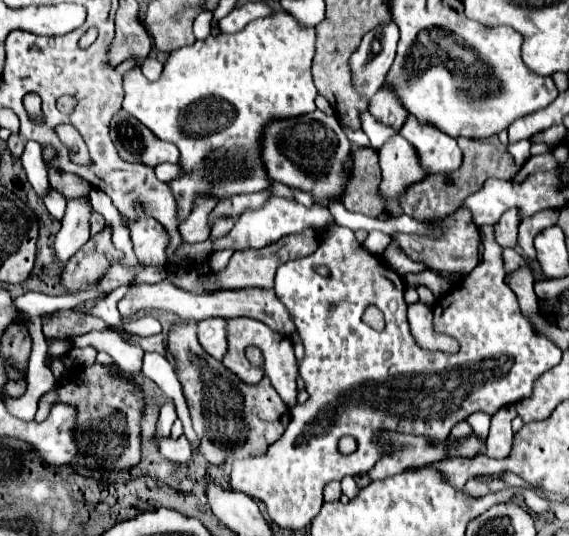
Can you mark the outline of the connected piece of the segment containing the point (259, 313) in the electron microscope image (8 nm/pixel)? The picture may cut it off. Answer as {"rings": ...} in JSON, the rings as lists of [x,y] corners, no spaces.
{"rings":[[[163,279],[153,285],[147,285],[147,283],[135,285],[135,287],[131,287],[129,295],[123,301],[119,301],[119,313],[123,317],[135,315],[139,309],[167,309],[167,311],[173,311],[179,317],[183,317],[187,321],[195,321],[195,323],[199,323],[203,319],[211,319],[211,317],[223,317],[223,319],[253,317],[253,319],[259,319],[265,325],[269,325],[273,331],[279,331],[281,335],[293,335],[291,315],[279,303],[273,289],[219,289],[213,293],[197,295],[197,293],[189,293],[189,291],[173,285],[169,279]]]}

